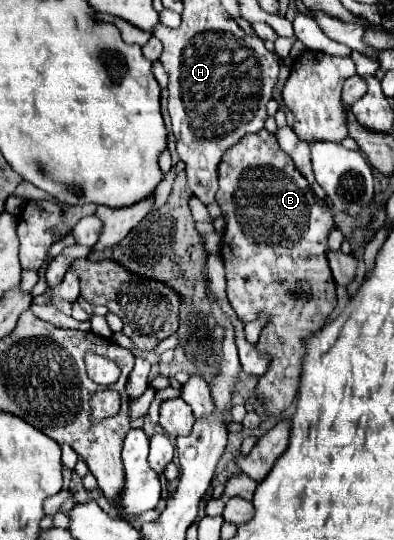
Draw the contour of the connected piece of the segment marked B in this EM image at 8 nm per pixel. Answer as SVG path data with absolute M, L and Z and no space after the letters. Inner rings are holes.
M266 129L242 137L242 141L230 147L218 167L220 189L216 201L224 211L226 229L222 235L220 257L226 267L226 293L228 301L244 323L250 323L258 313L268 313L270 323L262 329L258 349L270 355L270 369L258 383L258 397L264 401L270 415L278 415L294 401L300 385L304 339L316 335L328 315L336 307L336 283L328 265L328 235L334 227L334 215L330 205L320 201L310 183L296 169L294 161L280 149L276 137Z

